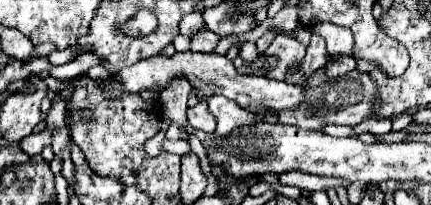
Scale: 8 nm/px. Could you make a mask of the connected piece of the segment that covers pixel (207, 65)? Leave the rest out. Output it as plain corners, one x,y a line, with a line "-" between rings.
176,53
172,57
150,57
150,61
138,61
136,65
130,65
118,73
114,73
110,79
96,79
98,87
102,89
102,95
110,101
130,95
130,93
140,93
140,91
164,91
170,87
174,79
186,79
192,85
192,91
196,93
198,101
208,101
212,95
224,95
226,99
236,101
242,109
246,111
258,111
260,107
268,109
296,109
306,101
304,87
300,85
286,85
284,81
260,77
260,75
240,75
232,61
228,61
224,55
218,53

